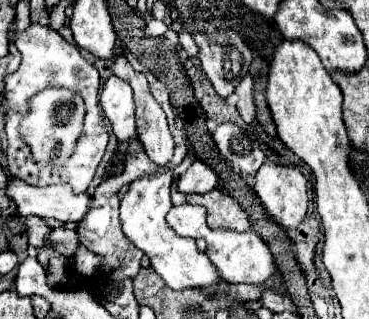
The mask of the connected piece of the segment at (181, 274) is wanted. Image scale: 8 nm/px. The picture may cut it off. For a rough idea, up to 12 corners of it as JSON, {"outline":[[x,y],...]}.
{"outline":[[193,163],[131,182],[125,236],[173,290],[213,296],[219,270],[165,222],[171,182]]}

